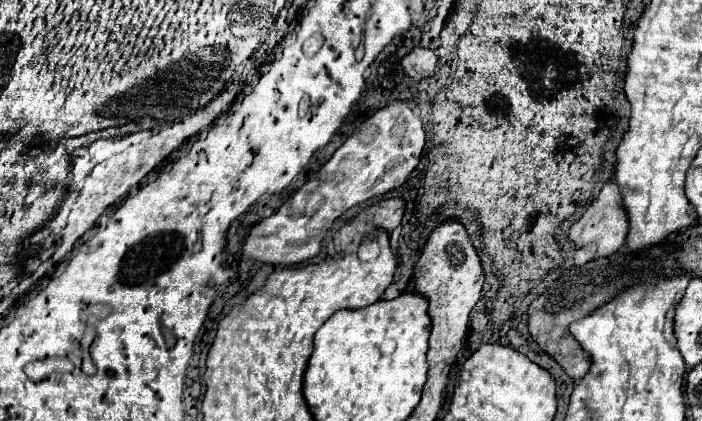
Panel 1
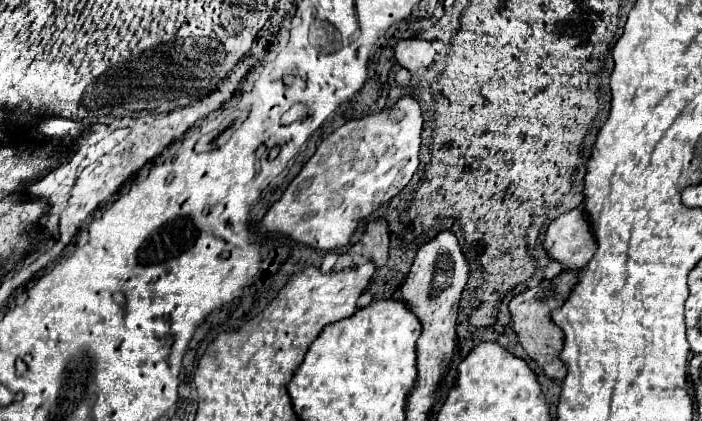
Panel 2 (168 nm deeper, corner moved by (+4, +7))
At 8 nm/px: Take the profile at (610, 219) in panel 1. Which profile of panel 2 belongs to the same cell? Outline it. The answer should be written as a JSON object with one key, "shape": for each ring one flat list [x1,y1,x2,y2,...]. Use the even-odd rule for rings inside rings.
{"shape":[[583,206,579,208,573,208,565,214,561,214,559,218,555,218,549,228,547,228,547,234,545,234,545,248,547,252,557,260,557,262,563,262,569,270,575,270,575,268,583,268,591,256,595,254,597,250,597,244,595,244,595,234,593,234,593,228,589,228,589,216,585,212]]}

